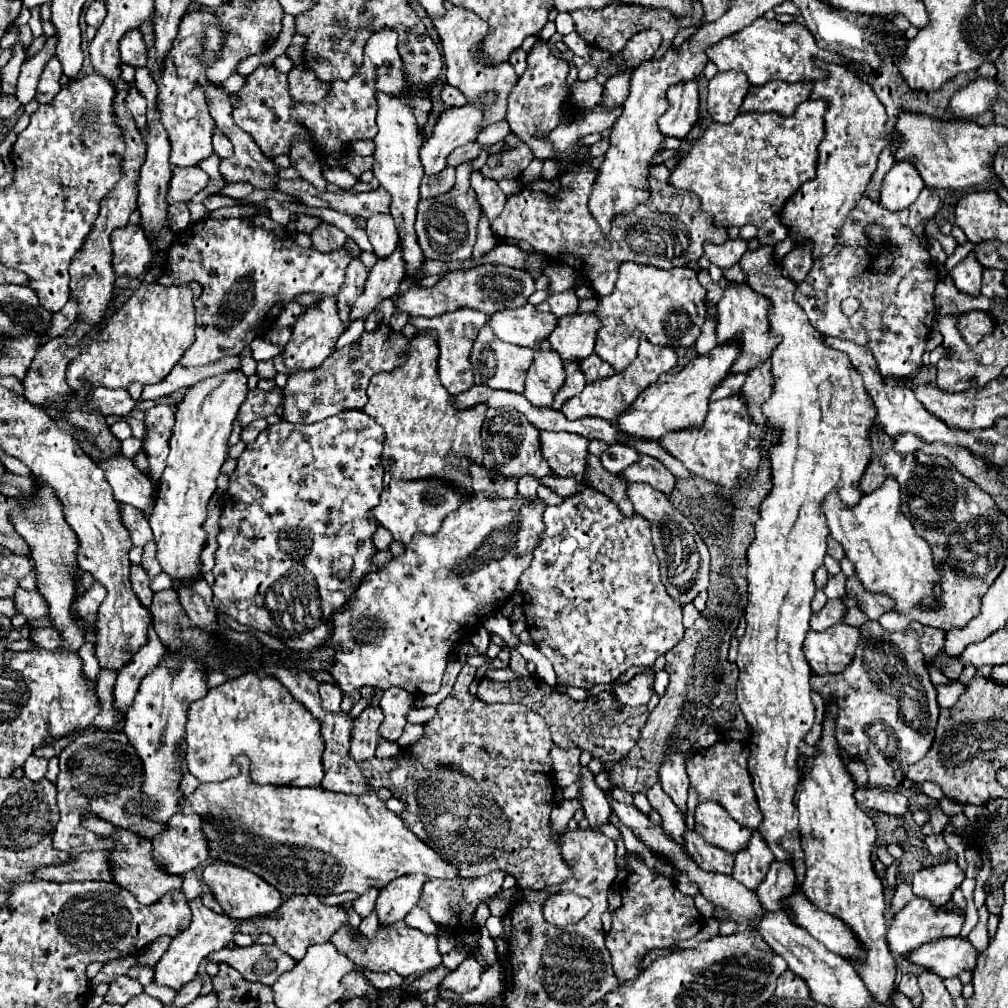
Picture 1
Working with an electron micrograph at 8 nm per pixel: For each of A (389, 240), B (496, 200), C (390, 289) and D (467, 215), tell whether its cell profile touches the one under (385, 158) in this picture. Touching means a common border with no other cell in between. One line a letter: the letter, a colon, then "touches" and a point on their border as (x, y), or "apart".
A: touches (396, 227)
B: apart
C: touches (404, 259)
D: touches (416, 233)

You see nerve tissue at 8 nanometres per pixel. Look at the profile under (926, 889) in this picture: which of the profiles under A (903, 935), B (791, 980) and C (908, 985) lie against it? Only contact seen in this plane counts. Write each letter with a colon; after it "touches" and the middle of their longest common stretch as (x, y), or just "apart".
A: touches (932, 901)
B: apart
C: apart

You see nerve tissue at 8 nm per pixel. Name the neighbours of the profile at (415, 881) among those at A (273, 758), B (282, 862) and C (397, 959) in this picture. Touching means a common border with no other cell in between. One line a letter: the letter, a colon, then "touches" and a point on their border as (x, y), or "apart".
A: apart
B: touches (402, 875)
C: touches (397, 922)

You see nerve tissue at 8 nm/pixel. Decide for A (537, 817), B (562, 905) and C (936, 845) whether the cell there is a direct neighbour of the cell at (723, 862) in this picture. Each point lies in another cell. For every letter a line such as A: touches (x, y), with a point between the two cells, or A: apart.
A: apart
B: apart
C: apart

